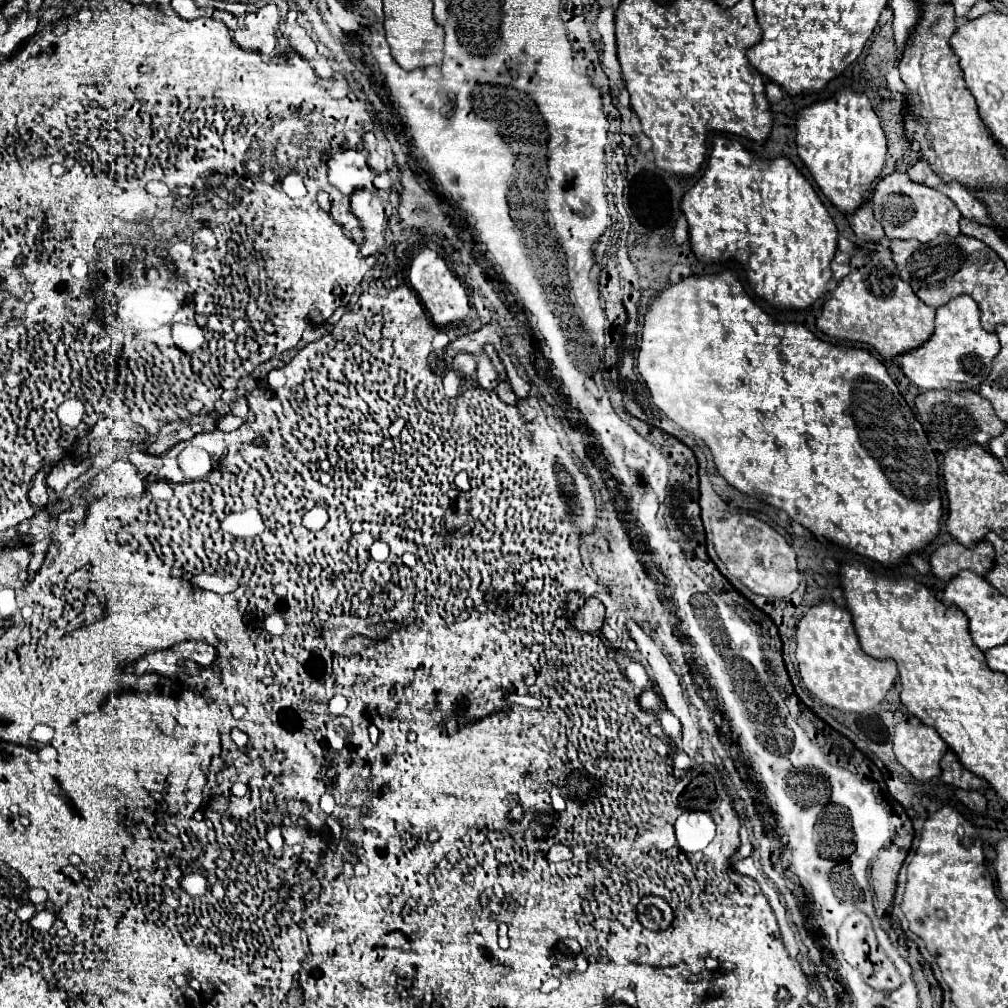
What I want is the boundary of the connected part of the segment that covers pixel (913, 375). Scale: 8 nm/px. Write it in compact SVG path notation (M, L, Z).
M961 294L941 308L937 308L935 330L921 348L913 348L913 352L897 356L897 362L903 374L921 390L969 390L979 386L989 370L991 360L999 352L999 338L995 332L983 330L979 324L979 308L971 296Z

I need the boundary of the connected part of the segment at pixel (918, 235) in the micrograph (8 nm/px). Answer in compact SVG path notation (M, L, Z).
M893 172L893 174L881 178L873 188L871 206L873 206L873 216L881 222L885 236L889 240L915 238L919 242L929 242L943 232L949 236L959 234L961 214L959 214L957 206L941 192L937 192L925 184L917 184L917 182L909 180L907 174Z

